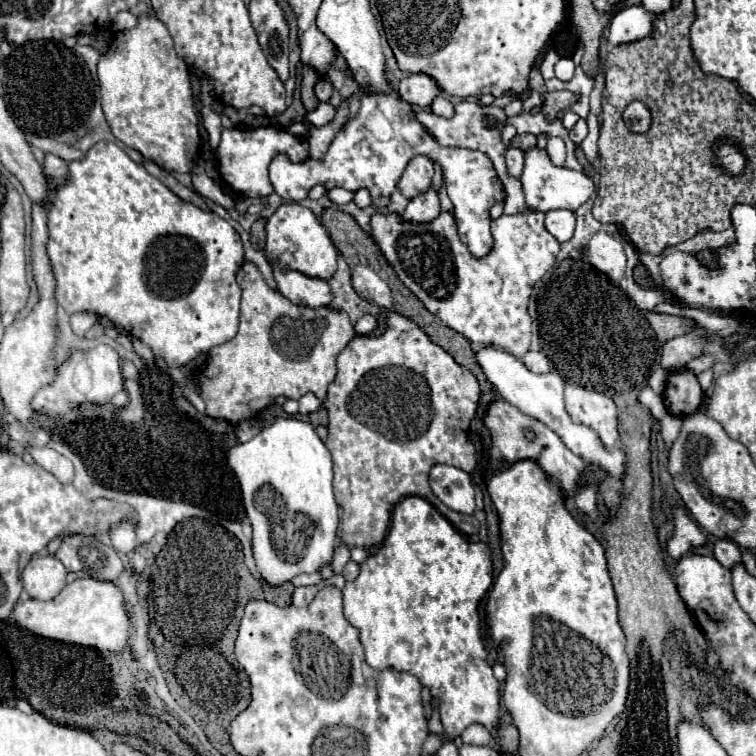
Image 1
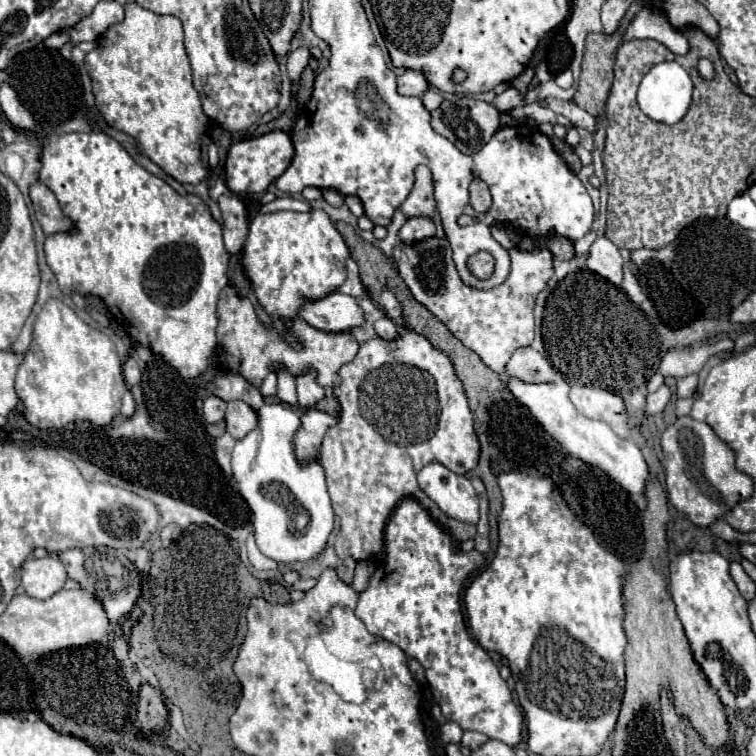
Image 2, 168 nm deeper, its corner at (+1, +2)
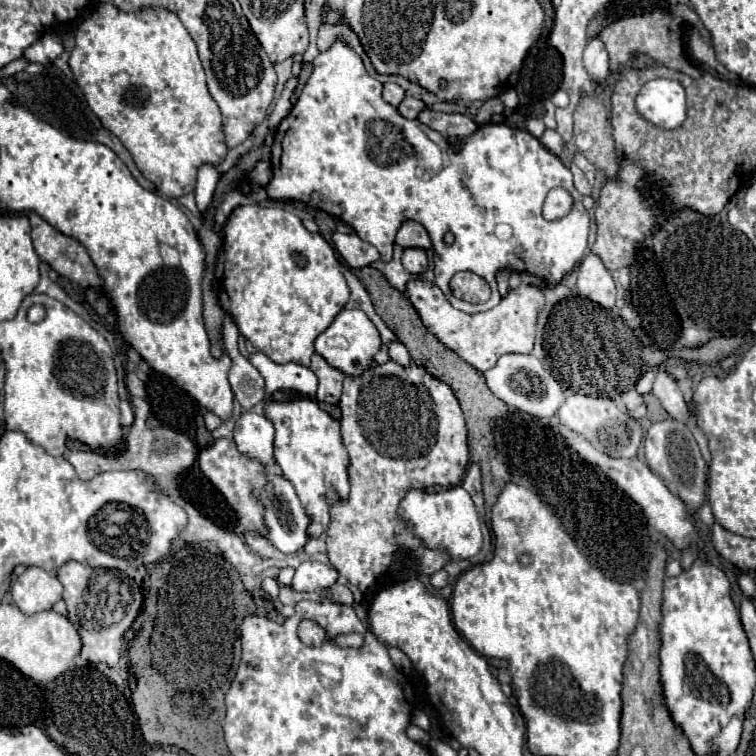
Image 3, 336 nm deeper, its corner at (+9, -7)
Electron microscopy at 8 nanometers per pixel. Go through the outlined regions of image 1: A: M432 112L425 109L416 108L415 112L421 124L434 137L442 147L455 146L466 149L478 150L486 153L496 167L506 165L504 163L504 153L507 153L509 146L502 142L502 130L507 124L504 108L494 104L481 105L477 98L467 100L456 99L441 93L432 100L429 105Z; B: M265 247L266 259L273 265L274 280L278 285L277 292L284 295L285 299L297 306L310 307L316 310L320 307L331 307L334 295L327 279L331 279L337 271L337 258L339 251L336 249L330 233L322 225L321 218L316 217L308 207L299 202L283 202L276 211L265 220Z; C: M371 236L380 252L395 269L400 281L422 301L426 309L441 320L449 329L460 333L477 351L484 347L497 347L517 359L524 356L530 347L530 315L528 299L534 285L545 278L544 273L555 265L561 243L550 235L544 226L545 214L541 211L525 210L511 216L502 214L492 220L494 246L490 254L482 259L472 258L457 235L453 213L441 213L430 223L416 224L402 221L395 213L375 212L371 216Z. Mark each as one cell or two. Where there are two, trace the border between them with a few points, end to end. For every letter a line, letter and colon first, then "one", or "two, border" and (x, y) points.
A: two, border (453, 101), (453, 113), (448, 117), (430, 112)
B: two, border (273, 265), (277, 265), (285, 271), (297, 270), (309, 277), (321, 278), (326, 281)
C: one

